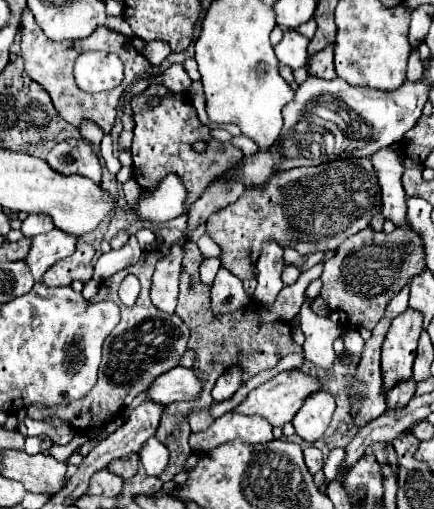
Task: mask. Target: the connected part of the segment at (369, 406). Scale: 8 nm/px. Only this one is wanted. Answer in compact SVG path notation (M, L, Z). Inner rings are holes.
M410 282L388 302L386 314L380 318L380 322L372 330L372 338L366 342L366 348L364 348L364 352L360 356L360 362L358 362L358 368L352 374L352 378L354 378L354 384L352 384L352 410L354 410L354 416L356 416L356 424L360 424L360 426L364 426L370 420L378 418L386 410L386 392L384 392L386 388L384 388L384 378L382 378L382 368L380 368L380 348L382 348L382 342L384 342L384 338L388 334L390 322L408 308L408 294L410 294Z

